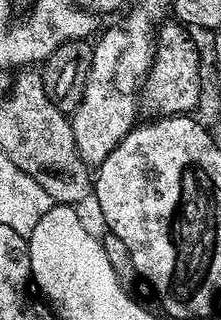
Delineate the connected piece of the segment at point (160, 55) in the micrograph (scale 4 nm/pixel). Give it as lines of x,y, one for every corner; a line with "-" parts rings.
169,21
158,30
157,51
153,64
141,88
140,106
150,111
150,116
184,115
192,112
201,99
201,55
193,39
182,24

